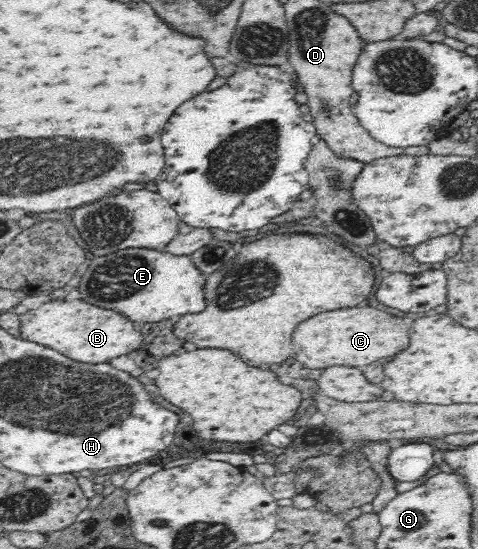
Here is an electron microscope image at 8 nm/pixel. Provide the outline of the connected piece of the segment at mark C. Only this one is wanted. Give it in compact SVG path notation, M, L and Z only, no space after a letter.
M354 306L330 310L308 318L296 326L292 346L300 366L323 370L329 366L361 368L408 348L410 323L372 306Z

